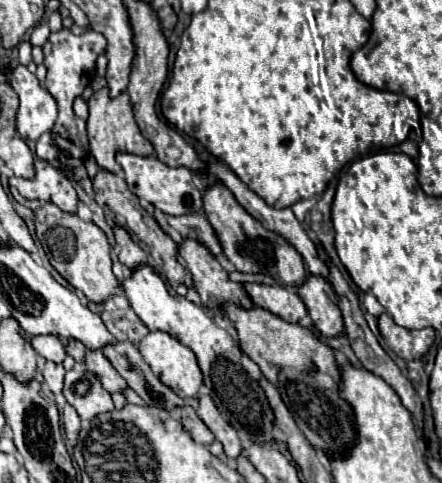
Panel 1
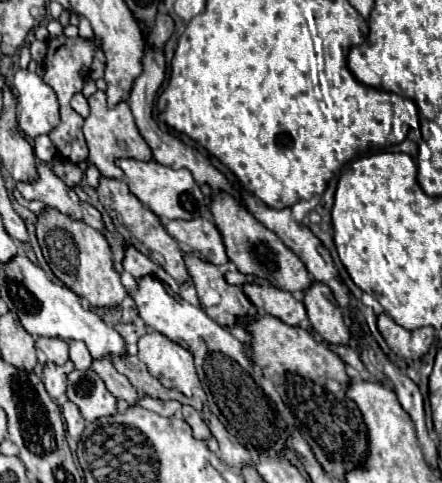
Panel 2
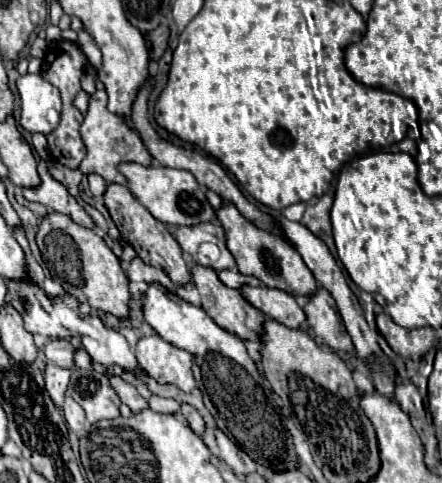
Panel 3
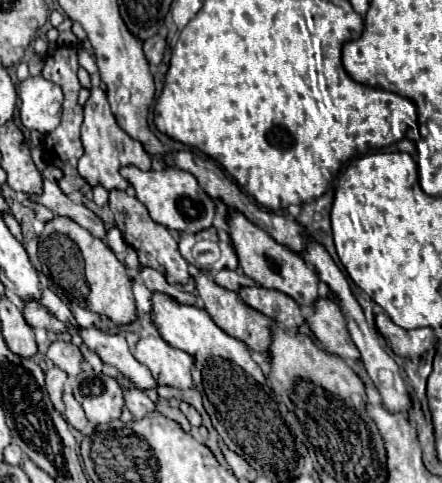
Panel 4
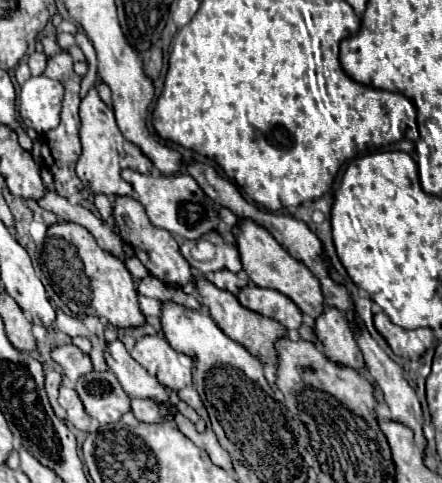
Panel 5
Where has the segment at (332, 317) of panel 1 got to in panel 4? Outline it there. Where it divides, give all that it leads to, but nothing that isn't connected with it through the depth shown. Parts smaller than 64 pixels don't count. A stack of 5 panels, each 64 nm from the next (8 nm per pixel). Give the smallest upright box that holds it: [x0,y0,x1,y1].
[308,298,360,360]

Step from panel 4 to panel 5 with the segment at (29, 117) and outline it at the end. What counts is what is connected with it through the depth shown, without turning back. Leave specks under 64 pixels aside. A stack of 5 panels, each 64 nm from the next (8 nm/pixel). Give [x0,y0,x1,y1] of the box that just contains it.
[20,74,64,134]

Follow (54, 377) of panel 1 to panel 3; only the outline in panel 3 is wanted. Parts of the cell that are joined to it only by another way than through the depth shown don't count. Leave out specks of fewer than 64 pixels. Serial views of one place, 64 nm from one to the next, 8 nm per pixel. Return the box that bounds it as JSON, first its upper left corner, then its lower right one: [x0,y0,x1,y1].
[44,364,70,408]

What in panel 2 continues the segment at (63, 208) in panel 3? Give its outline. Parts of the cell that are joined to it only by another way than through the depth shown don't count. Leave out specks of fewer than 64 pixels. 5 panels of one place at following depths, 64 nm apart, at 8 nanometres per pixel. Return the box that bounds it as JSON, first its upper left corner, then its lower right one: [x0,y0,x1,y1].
[16,162,82,220]

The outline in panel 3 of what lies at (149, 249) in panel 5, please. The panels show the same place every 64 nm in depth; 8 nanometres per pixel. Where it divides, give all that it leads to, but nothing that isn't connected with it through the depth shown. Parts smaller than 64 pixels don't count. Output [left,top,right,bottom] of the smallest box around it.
[104,184,190,284]

